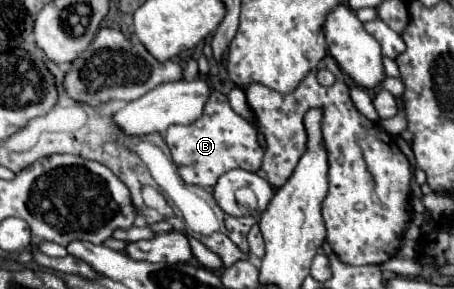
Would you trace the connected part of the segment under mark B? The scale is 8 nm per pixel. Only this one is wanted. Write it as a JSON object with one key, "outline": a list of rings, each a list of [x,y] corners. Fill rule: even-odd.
{"outline":[[[218,91],[210,95],[204,113],[198,121],[194,121],[192,125],[172,125],[166,131],[164,139],[170,147],[180,177],[188,185],[198,187],[214,187],[218,177],[230,169],[258,171],[264,157],[264,149],[258,143],[254,125],[238,113],[234,113],[234,109],[228,103],[228,97]]]}

